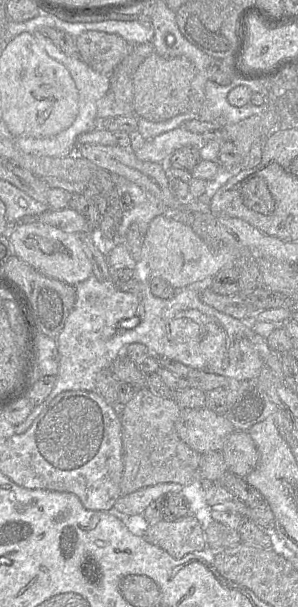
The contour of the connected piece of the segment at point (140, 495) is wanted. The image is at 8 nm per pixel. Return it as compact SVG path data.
M161 483L141 488L116 501L114 509L126 515L143 515L148 505L168 493L180 493L184 486L177 483Z

